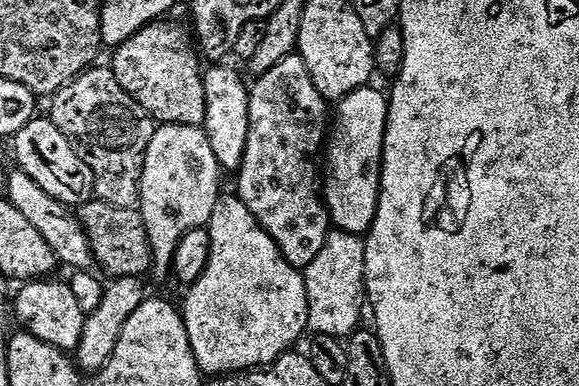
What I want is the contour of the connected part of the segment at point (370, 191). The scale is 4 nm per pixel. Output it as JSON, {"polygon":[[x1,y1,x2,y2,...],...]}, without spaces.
{"polygon":[[367,86,339,99,338,112,326,140,322,194,331,223,350,232,367,233,380,207,380,167,390,102,387,95]]}

